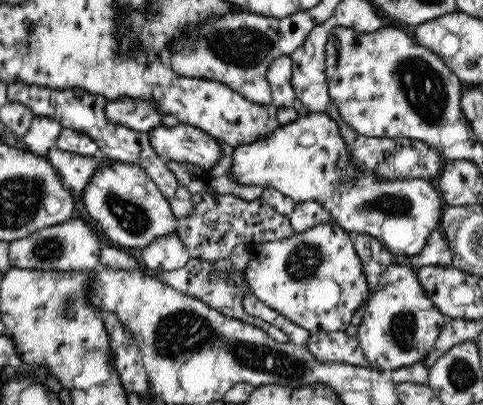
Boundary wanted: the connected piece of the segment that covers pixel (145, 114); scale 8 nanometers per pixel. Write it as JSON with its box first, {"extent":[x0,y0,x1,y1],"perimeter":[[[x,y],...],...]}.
{"extent":[103,97,163,132],"perimeter":[[[129,97],[107,102],[103,113],[109,123],[139,132],[148,132],[155,126],[161,125],[161,118],[163,118],[161,112],[157,111],[155,103],[133,101]]]}

